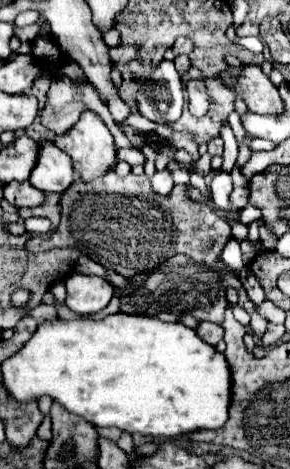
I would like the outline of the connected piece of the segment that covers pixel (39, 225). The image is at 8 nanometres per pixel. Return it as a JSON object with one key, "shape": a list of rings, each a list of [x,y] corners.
{"shape":[[[28,218],[24,226],[30,234],[50,234],[50,220],[46,218]]]}

